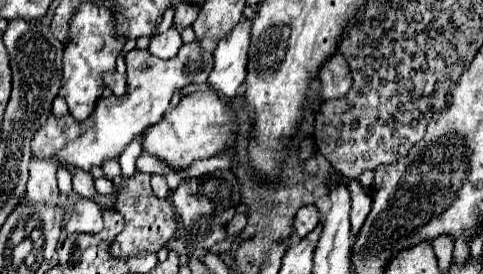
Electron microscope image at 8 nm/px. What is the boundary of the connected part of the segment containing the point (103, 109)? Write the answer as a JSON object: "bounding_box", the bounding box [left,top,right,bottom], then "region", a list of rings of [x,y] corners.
{"bounding_box":[32,41,212,173],"region":[[[196,41],[182,45],[180,53],[168,61],[148,53],[146,49],[132,49],[126,55],[126,79],[128,79],[126,95],[124,97],[116,97],[116,95],[100,97],[92,117],[88,117],[86,121],[76,121],[76,119],[72,119],[70,113],[56,119],[54,113],[50,111],[48,121],[36,131],[36,137],[32,137],[32,157],[56,157],[60,167],[64,167],[70,173],[74,169],[82,169],[82,171],[90,173],[92,167],[100,167],[104,161],[116,159],[124,151],[124,147],[134,139],[134,135],[140,135],[146,127],[156,125],[162,119],[162,115],[168,111],[170,97],[176,89],[182,89],[184,85],[190,85],[190,83],[204,83],[210,69],[212,69],[212,53],[204,51]]]}

